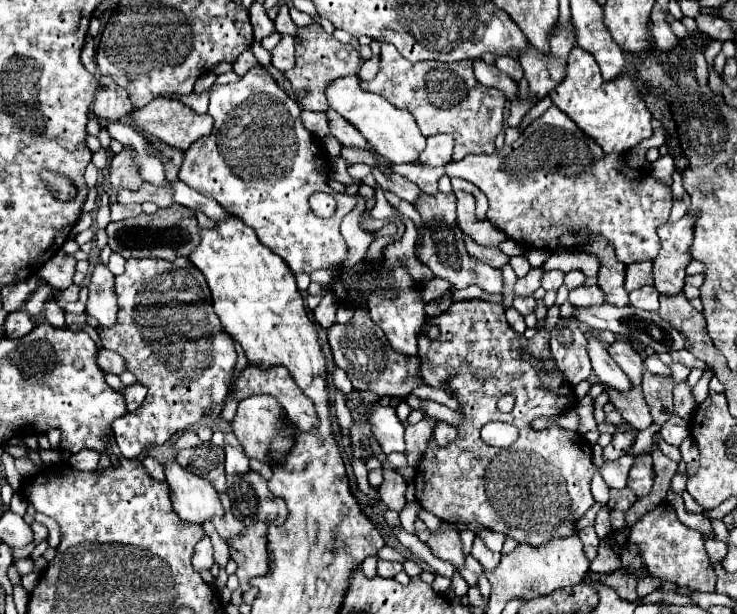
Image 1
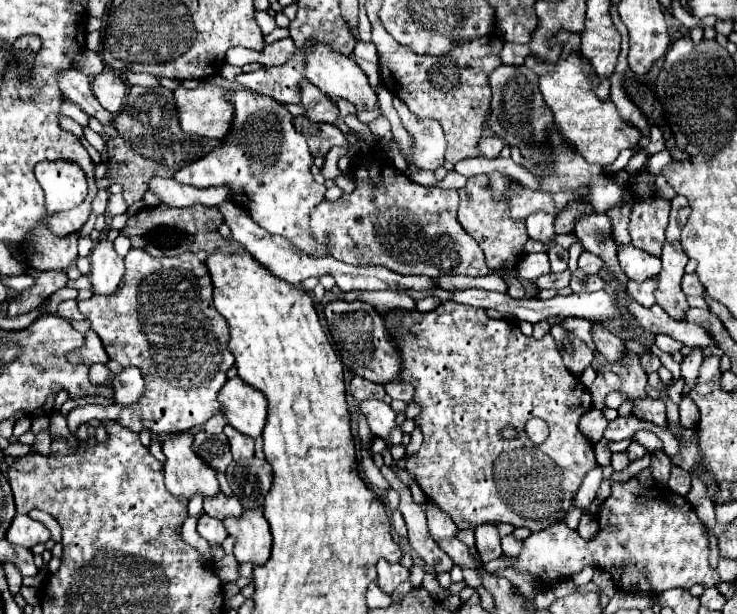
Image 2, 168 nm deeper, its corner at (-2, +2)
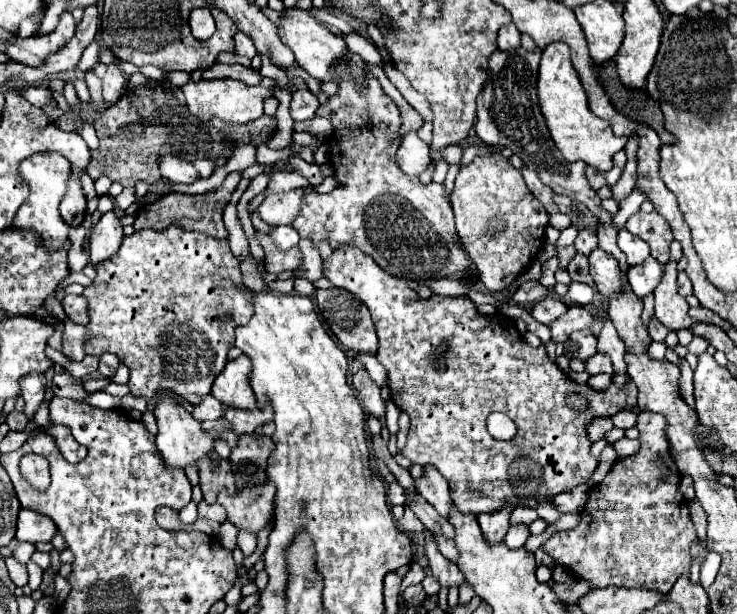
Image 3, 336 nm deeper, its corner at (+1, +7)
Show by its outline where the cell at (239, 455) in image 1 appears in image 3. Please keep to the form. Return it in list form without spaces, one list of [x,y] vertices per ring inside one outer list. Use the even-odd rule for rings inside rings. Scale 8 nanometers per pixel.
[[[266,406],[264,410],[260,410],[260,408],[256,408],[256,410],[230,410],[230,408],[226,408],[224,416],[228,422],[232,422],[232,428],[238,434],[248,434],[248,432],[258,430],[268,420],[272,420],[272,410],[270,410],[270,406]]]

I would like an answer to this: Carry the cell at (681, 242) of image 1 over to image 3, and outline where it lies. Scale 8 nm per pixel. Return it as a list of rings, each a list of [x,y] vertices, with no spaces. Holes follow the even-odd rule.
[[[668,262],[664,278],[654,290],[656,296],[656,318],[670,330],[678,332],[690,326],[696,326],[698,320],[688,316],[688,302],[678,294],[676,286],[676,262]]]

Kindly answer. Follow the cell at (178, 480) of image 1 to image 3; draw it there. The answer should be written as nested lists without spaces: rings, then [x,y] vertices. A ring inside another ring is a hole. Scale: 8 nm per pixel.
[[[158,394],[154,398],[154,416],[158,420],[158,434],[156,434],[156,446],[162,454],[162,458],[168,462],[168,466],[184,468],[188,464],[196,464],[202,456],[212,454],[212,438],[202,430],[202,424],[186,412],[182,402],[174,398],[174,394]]]

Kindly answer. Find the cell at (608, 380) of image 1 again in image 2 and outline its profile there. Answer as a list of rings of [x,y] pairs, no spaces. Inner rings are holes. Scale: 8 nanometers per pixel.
[[[565,319],[563,321],[563,327],[569,329],[571,333],[575,333],[581,341],[585,341],[585,345],[599,357],[599,351],[593,343],[593,321],[587,321],[587,319]]]

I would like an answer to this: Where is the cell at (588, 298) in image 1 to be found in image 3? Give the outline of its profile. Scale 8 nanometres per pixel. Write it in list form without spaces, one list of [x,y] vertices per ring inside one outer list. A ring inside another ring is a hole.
[[[576,254],[570,264],[568,264],[568,272],[572,276],[572,280],[578,280],[578,282],[586,282],[590,286],[594,286],[592,278],[590,278],[590,272],[588,272],[588,258],[584,254]]]

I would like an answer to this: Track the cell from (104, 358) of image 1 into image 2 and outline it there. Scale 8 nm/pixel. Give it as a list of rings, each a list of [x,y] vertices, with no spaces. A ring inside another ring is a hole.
[[[87,331],[85,333],[85,345],[73,353],[67,355],[71,363],[107,363],[109,357],[105,355],[105,347],[101,343],[101,339],[95,335],[95,331]]]

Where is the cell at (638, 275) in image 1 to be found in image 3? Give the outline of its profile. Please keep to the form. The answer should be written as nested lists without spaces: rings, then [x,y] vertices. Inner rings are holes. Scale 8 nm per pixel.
[[[620,228],[618,232],[618,246],[628,256],[630,266],[642,264],[650,256],[650,248],[646,246],[646,242],[642,242],[642,238],[634,238],[634,234],[630,234],[626,228]]]

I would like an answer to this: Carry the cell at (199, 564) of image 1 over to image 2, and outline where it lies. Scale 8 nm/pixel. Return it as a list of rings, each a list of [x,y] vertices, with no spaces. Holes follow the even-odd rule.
[[[201,515],[197,521],[197,533],[209,543],[209,545],[221,545],[227,537],[227,531],[219,519],[213,519],[209,515]]]

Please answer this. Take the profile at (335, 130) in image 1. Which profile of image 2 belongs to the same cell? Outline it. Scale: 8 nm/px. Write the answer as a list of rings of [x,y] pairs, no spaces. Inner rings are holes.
[[[301,81],[301,105],[307,109],[307,117],[315,123],[329,123],[329,125],[337,125],[341,115],[337,105],[333,105],[333,101],[321,93],[315,85],[311,85],[309,81]]]

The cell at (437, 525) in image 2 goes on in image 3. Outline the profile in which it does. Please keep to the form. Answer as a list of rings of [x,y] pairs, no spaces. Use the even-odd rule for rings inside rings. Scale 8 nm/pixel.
[[[426,466],[422,478],[416,480],[416,490],[418,494],[430,502],[440,516],[448,516],[450,512],[450,488],[446,486],[446,478],[442,478],[442,474],[438,474],[438,470],[434,470],[434,466]]]

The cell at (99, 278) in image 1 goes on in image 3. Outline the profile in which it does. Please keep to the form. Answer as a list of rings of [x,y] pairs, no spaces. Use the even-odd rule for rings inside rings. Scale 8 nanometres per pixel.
[[[114,210],[102,214],[102,218],[90,230],[88,252],[90,252],[92,266],[114,256],[122,244],[122,238],[124,238],[122,224],[120,218],[114,214]]]

